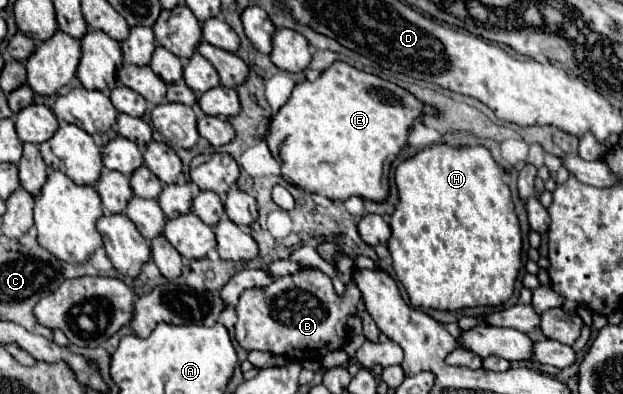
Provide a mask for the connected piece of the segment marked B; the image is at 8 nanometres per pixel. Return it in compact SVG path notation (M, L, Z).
M315 267L299 269L297 275L285 275L271 281L271 285L261 289L247 289L239 303L237 303L237 325L235 325L235 339L247 351L269 351L275 355L283 355L291 361L307 361L317 359L321 361L329 351L341 349L347 337L347 317L357 315L357 305L361 299L361 291L353 281L345 285L345 293L337 295L333 289L333 281L329 275Z

